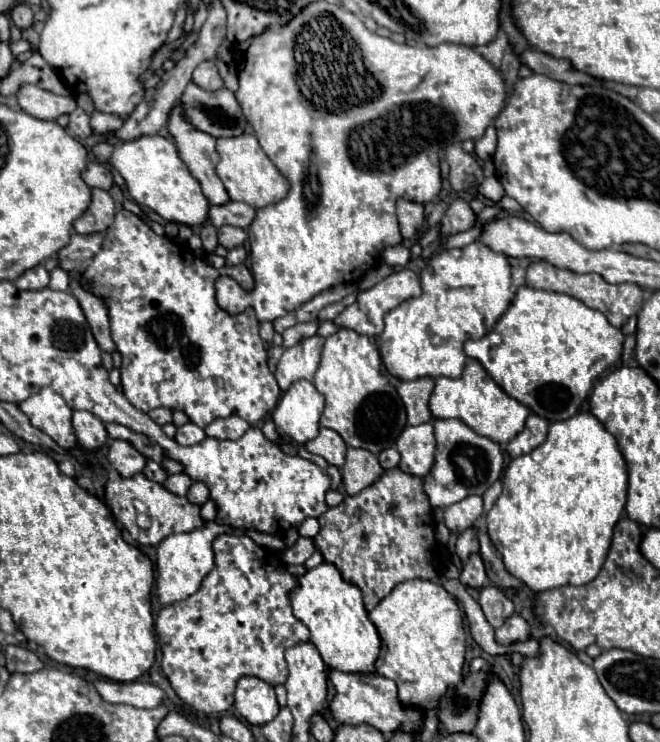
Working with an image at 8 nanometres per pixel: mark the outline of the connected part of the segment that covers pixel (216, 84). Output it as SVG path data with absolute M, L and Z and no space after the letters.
M206 60L202 64L198 64L198 68L194 70L194 76L192 80L202 86L204 90L220 90L224 86L220 74L218 74L218 68L212 60Z

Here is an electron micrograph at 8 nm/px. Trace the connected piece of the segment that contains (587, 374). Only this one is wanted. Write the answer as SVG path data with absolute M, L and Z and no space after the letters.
M520 286L510 308L498 318L494 328L480 340L468 340L464 344L464 352L468 358L478 360L506 394L510 394L548 422L556 422L568 420L578 412L580 404L588 398L594 382L620 360L622 344L624 334L614 328L602 312L588 308L578 298Z

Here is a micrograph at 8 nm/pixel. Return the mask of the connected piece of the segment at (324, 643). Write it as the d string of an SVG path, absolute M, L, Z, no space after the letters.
M326 562L298 576L298 582L298 588L290 594L292 608L296 618L308 626L310 642L318 648L322 660L332 670L376 674L374 662L380 654L380 636L368 618L360 588L344 582L336 566Z

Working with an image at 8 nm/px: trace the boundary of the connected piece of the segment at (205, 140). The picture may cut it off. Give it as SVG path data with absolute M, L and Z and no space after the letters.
M180 104L170 114L168 130L180 150L180 158L184 158L194 178L198 178L202 184L202 192L210 204L222 206L230 202L230 196L216 174L216 164L220 162L216 152L216 138L210 134L200 134L200 130L192 130L192 126L184 126L184 118L180 118Z

